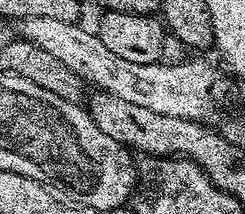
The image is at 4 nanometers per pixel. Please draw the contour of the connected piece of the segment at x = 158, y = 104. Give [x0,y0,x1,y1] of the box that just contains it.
[18,18,224,122]

